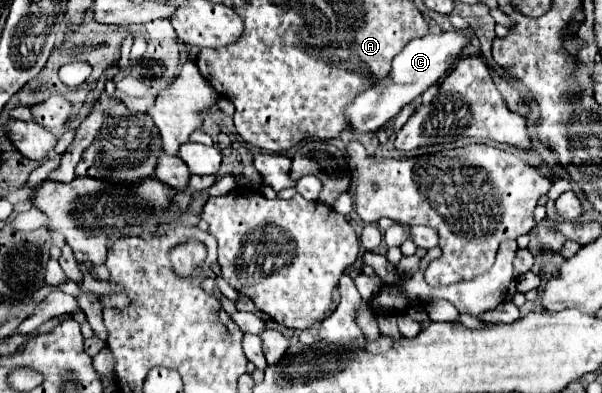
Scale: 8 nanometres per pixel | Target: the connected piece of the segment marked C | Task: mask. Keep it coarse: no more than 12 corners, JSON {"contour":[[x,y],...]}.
{"contour":[[474,27],[410,41],[372,95],[348,105],[354,131],[376,131],[462,55]]}

